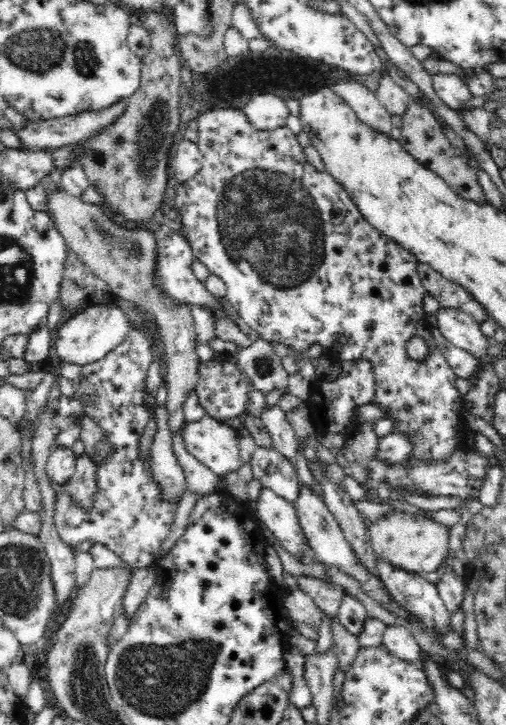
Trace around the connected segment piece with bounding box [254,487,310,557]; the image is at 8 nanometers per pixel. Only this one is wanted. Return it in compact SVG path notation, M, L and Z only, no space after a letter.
M261 487L254 503L256 515L272 532L284 550L293 556L306 554L307 539L303 534L292 503L278 496L274 491Z

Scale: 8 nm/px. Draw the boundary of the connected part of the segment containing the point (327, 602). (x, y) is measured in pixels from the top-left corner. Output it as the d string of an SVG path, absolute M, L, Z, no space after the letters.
M300 575L297 577L297 584L299 589L310 596L321 611L329 616L337 614L346 594L348 594L342 586L331 581L325 581L322 578L317 579L316 577Z

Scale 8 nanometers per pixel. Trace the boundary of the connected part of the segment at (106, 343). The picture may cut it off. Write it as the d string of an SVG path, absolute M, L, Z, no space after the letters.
M114 303L92 305L86 310L81 310L63 319L53 332L55 336L54 348L57 356L66 362L76 364L96 362L114 350L121 342L124 342L131 327L130 319Z

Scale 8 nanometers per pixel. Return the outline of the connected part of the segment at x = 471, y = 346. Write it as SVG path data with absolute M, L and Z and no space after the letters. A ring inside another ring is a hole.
M442 307L436 314L437 327L454 345L476 358L488 356L488 337L480 331L480 323L460 309Z

